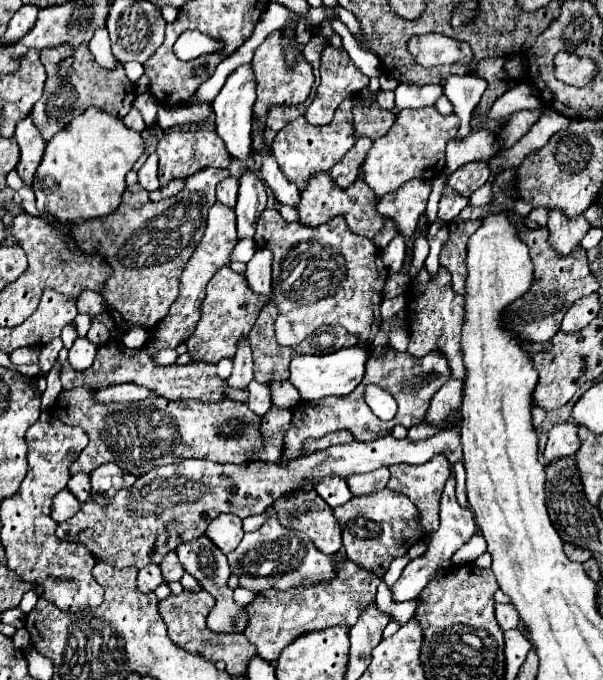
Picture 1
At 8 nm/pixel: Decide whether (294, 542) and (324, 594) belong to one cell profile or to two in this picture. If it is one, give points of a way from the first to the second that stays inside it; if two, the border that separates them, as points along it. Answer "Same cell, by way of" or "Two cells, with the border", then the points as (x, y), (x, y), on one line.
Two cells, with the border (257, 595), (260, 592), (271, 590), (291, 591), (299, 587), (317, 587), (317, 585), (329, 583), (330, 580), (337, 579), (338, 561), (335, 555)

